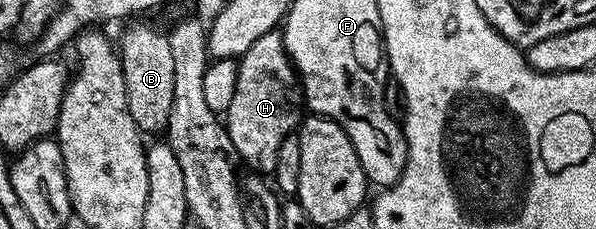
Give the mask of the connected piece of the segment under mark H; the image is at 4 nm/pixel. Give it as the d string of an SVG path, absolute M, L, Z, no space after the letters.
M275 30L266 33L266 37L258 37L258 41L254 41L254 45L250 45L250 49L246 49L246 53L240 56L235 67L236 84L233 85L232 96L228 99L228 119L226 115L228 136L243 166L245 163L248 169L256 173L275 172L278 148L288 135L293 134L299 128L302 122L300 110L303 112L306 107L300 77L295 67L292 66L292 59L288 56L283 34Z

